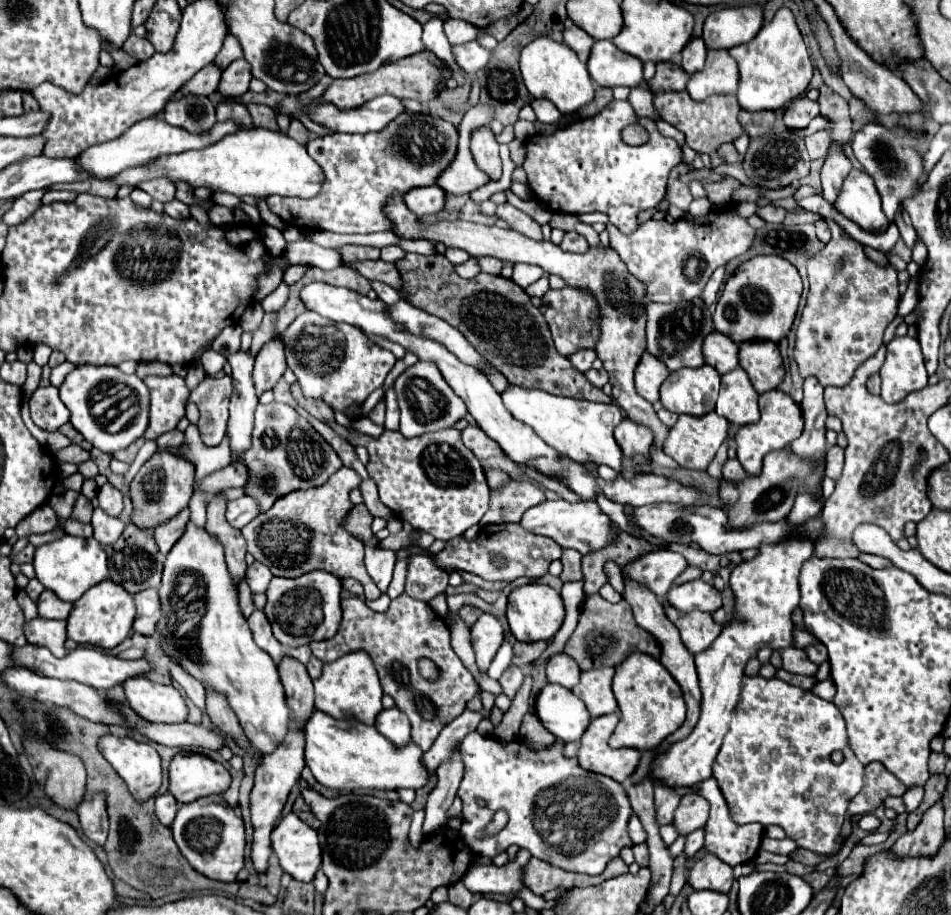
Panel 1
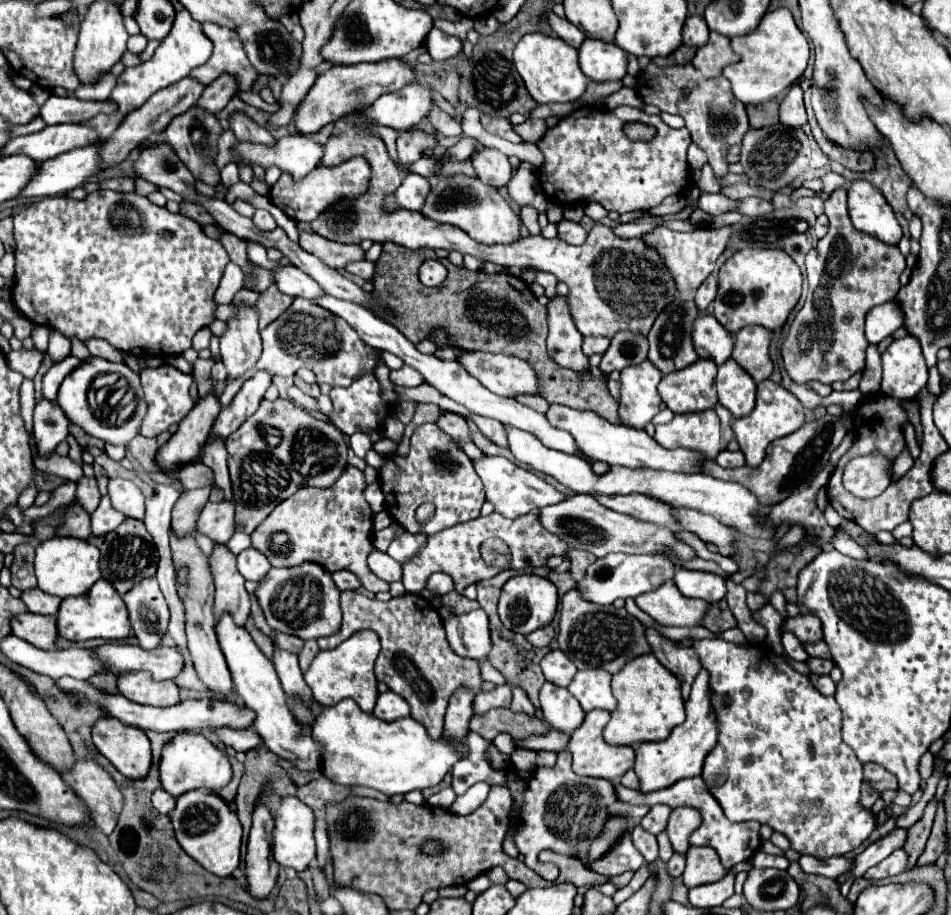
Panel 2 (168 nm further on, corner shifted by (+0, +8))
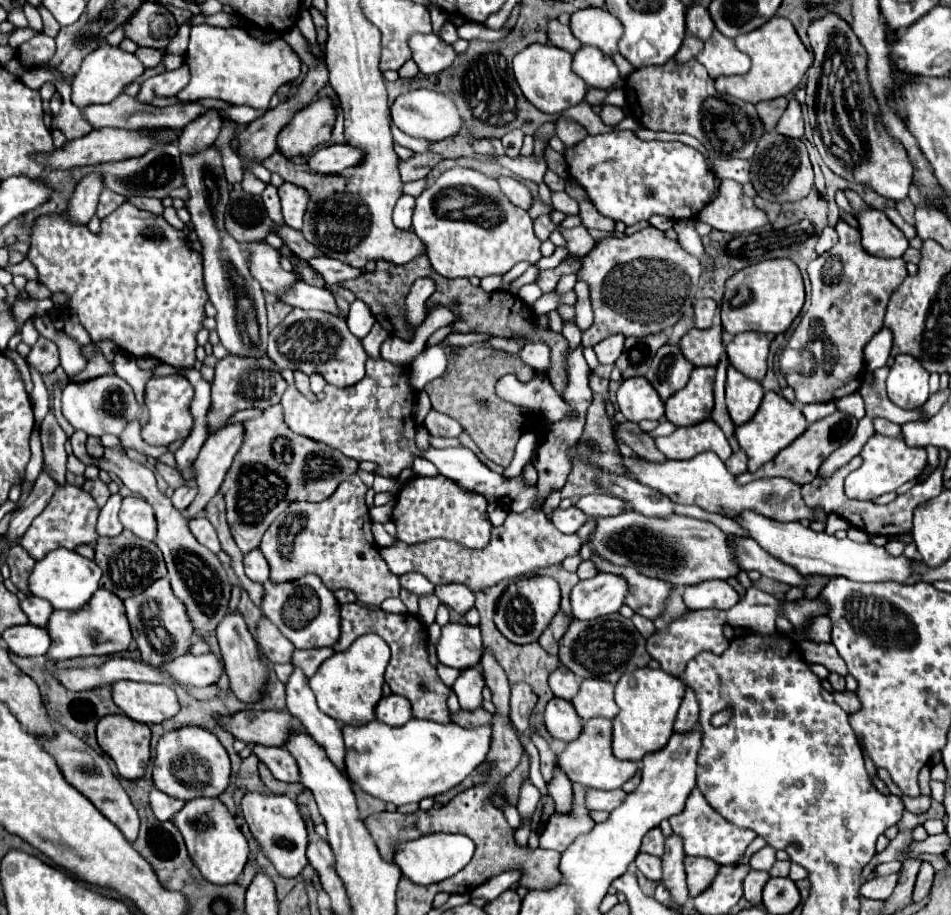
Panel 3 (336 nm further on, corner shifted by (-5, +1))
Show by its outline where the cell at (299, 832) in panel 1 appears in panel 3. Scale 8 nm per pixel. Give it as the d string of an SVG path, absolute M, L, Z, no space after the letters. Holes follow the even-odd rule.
M246 792L242 798L242 814L252 836L262 846L264 856L274 864L276 872L284 878L296 878L308 864L306 860L308 832L298 812L298 804L288 796L278 796L270 792Z

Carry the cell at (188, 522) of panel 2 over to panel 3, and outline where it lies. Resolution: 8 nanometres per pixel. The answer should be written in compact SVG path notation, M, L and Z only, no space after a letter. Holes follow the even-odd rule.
M234 424L228 428L222 428L208 436L206 444L202 446L198 458L194 460L192 468L196 470L196 488L198 494L192 500L192 504L186 508L186 512L192 516L200 514L206 502L216 496L240 444L242 444L242 424Z

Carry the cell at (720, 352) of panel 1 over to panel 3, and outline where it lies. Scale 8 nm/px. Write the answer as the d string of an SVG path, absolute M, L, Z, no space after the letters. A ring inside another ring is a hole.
M712 326L708 330L690 328L680 338L678 346L694 366L716 366L722 356L722 326Z

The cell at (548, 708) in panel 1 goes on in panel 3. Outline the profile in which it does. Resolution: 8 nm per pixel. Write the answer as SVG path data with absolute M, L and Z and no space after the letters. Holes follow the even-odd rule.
M552 698L550 704L546 706L546 730L550 732L552 738L572 742L580 736L580 718L574 712L574 706L562 698Z

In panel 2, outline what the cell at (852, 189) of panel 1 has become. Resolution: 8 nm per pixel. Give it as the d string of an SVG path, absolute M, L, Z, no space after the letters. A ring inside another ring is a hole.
M855 179L849 187L849 217L855 229L867 231L889 245L897 245L903 237L891 205L867 179Z

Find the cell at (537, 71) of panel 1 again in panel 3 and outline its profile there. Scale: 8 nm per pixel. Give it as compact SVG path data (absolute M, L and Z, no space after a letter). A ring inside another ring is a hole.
M530 44L518 52L514 56L514 76L526 100L546 114L562 114L566 108L576 106L586 96L584 80L572 72L572 54L552 44Z

